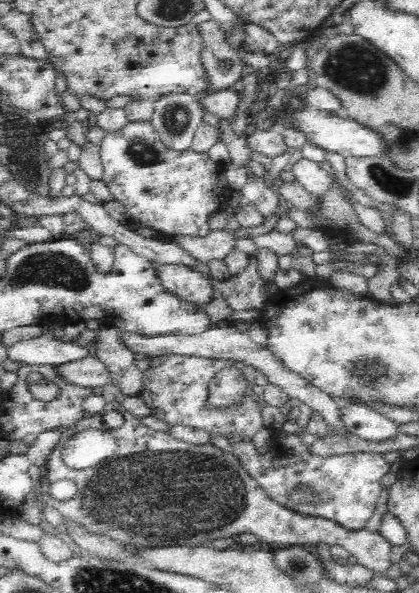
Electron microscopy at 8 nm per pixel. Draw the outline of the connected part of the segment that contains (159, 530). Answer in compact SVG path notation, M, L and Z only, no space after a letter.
M115 400L107 403L98 413L85 412L81 421L65 429L61 441L67 441L73 434L89 428L107 431L103 416L112 410L125 418L123 425L113 431L117 445L115 453L94 467L73 470L61 460L61 449L65 443L57 443L45 461L47 479L51 483L71 479L77 485L77 493L64 502L49 493L39 494L30 500L33 505L40 509L51 507L63 517L83 524L91 533L105 534L125 546L199 546L207 540L250 533L261 542L277 547L341 545L349 551L352 561L376 575L390 569L391 548L394 545L377 531L367 528L350 530L327 518L305 516L285 508L267 496L235 455L221 451L212 443L185 443L167 431L146 427Z

